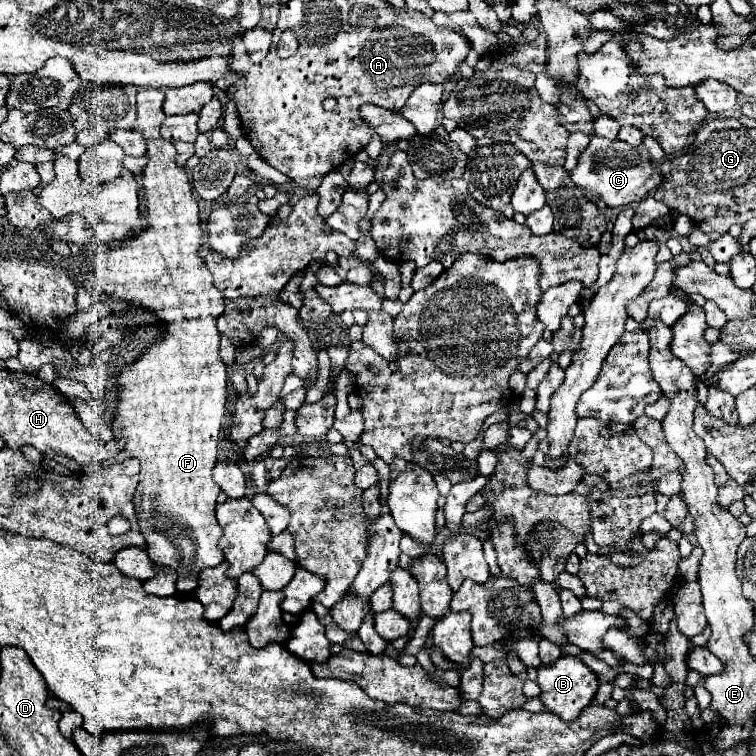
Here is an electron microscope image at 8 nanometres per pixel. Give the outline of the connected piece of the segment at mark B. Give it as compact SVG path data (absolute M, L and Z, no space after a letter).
M570 655L560 657L552 665L540 665L538 667L538 681L536 683L538 683L540 691L542 691L540 693L540 701L544 703L546 711L558 715L564 721L578 719L582 709L592 703L594 693L598 689L596 675L578 657L570 657Z

